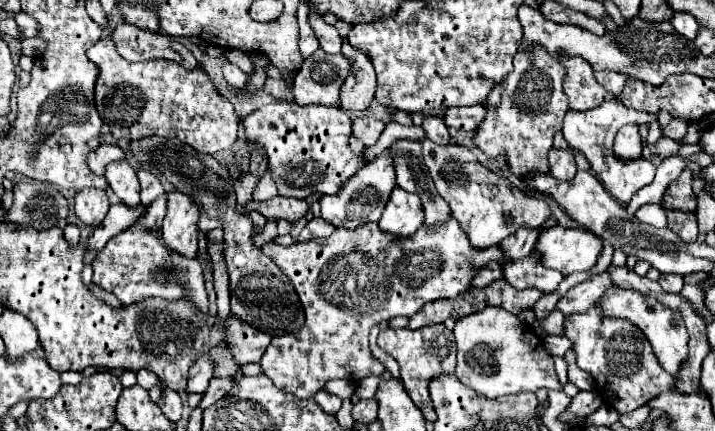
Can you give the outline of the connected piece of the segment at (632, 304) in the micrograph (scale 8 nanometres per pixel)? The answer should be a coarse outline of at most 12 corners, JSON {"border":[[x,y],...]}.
{"border":[[625,288],[599,302],[603,316],[635,322],[673,378],[687,360],[677,312]]}

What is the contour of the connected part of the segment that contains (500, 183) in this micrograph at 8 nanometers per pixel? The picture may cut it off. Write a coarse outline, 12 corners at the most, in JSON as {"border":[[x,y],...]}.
{"border":[[423,140],[437,192],[475,248],[541,226],[547,202],[465,146]]}

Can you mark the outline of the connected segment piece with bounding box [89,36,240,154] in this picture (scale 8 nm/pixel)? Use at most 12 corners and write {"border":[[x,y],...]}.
{"border":[[91,46],[97,110],[117,140],[203,154],[240,119],[203,64],[131,64]]}

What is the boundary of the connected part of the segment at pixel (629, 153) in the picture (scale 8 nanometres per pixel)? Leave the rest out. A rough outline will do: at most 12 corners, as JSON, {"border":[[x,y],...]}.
{"border":[[627,124],[615,136],[613,150],[625,162],[641,158],[639,124]]}

